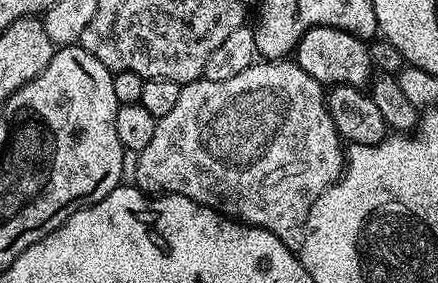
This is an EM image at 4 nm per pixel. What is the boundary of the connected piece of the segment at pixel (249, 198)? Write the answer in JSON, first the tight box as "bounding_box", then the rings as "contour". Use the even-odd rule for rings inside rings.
{"bounding_box":[135,59,346,250],"contour":[[[292,59],[266,60],[227,82],[202,78],[184,85],[174,108],[158,119],[150,144],[137,153],[135,184],[146,194],[191,198],[231,220],[267,230],[283,246],[300,250],[311,206],[323,190],[341,179],[346,155],[341,135],[331,122],[323,85]]]}

